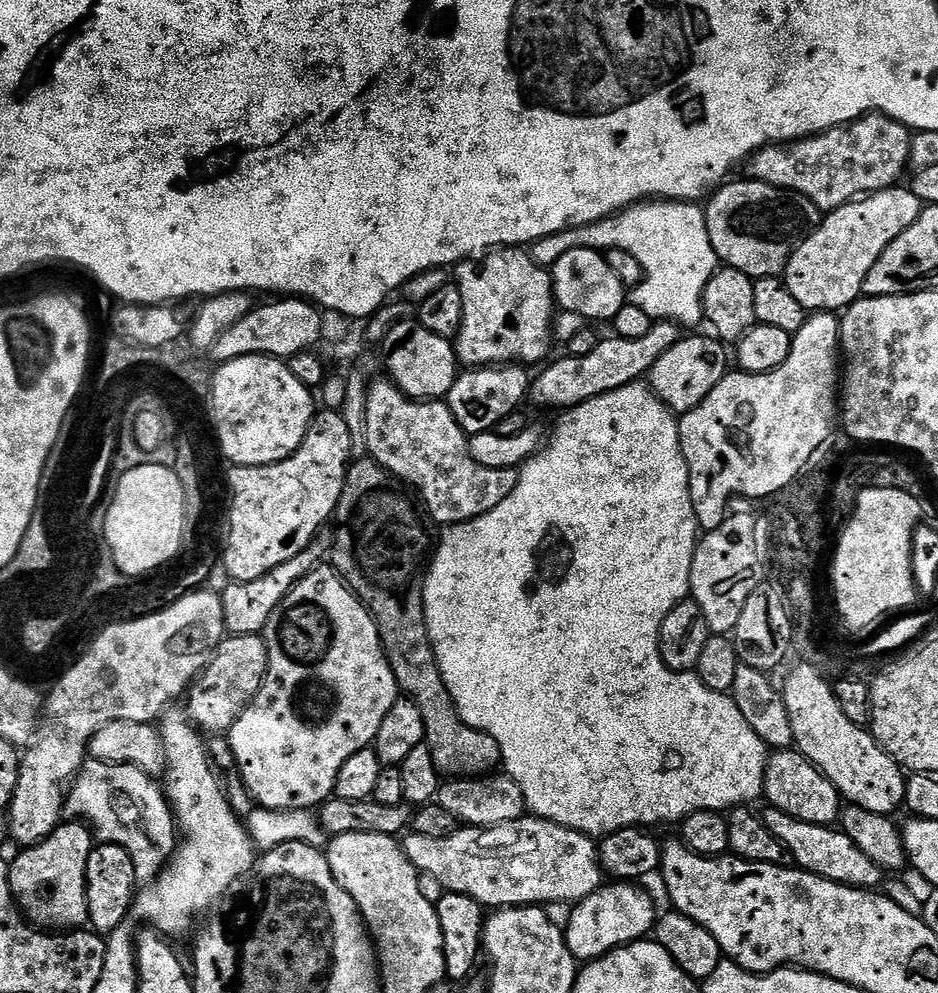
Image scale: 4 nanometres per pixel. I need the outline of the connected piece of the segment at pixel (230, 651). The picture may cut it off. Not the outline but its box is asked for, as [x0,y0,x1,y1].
[187,635,268,734]

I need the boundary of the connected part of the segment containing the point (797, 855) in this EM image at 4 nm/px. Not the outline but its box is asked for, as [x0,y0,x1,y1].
[762,806,882,890]

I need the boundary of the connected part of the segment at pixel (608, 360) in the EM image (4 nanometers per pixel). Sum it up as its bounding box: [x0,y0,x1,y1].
[530,322,682,410]

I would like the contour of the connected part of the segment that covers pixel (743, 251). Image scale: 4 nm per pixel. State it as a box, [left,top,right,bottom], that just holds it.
[704,179,825,281]

